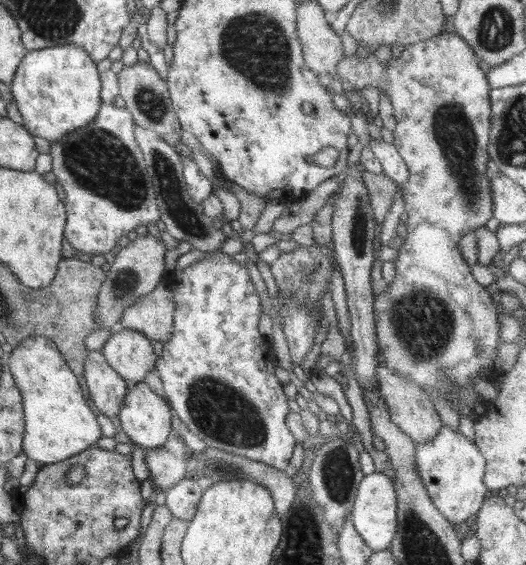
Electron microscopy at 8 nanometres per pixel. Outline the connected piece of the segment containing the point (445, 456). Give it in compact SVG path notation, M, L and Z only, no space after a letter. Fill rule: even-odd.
M443 425L434 439L415 443L415 447L416 468L433 505L449 523L466 530L467 519L478 513L489 497L490 491L483 481L486 459L474 441L467 439L460 431L449 429L447 425Z

